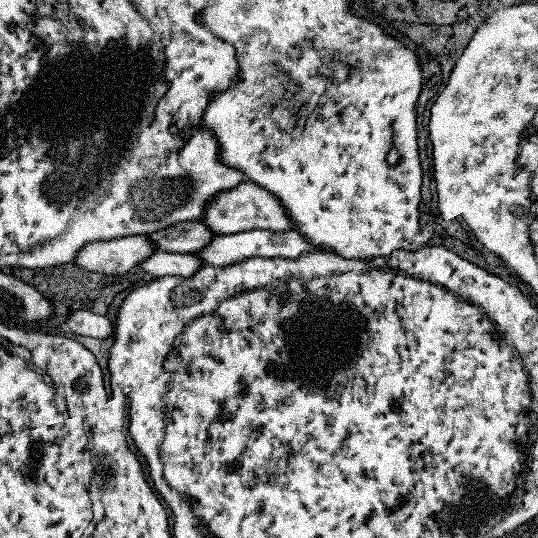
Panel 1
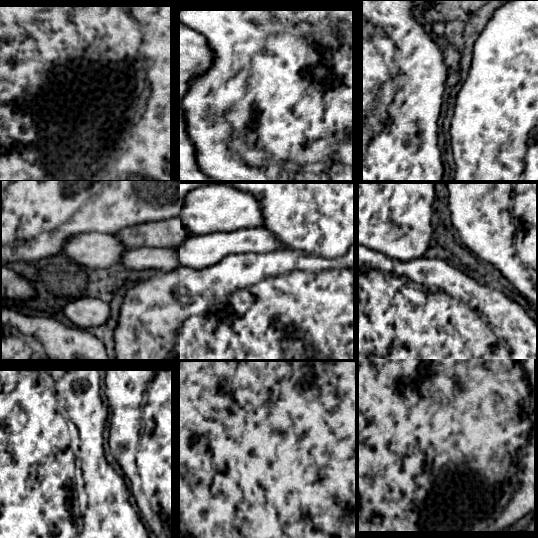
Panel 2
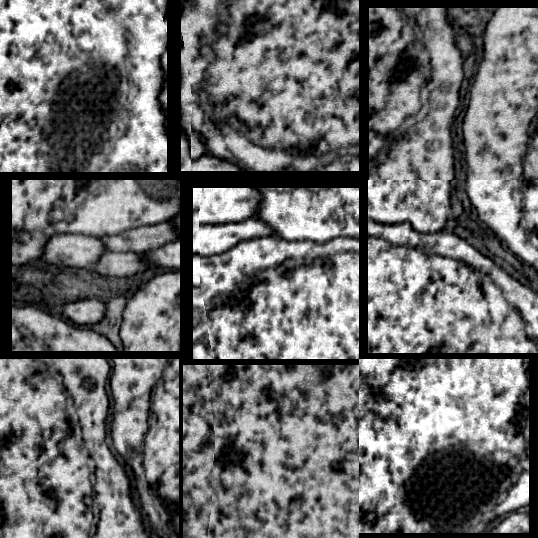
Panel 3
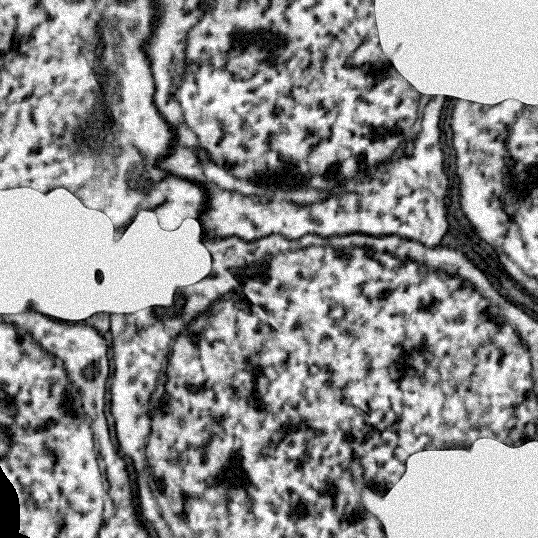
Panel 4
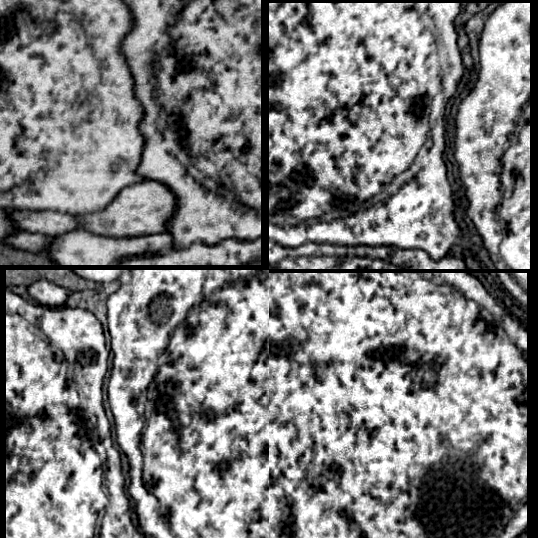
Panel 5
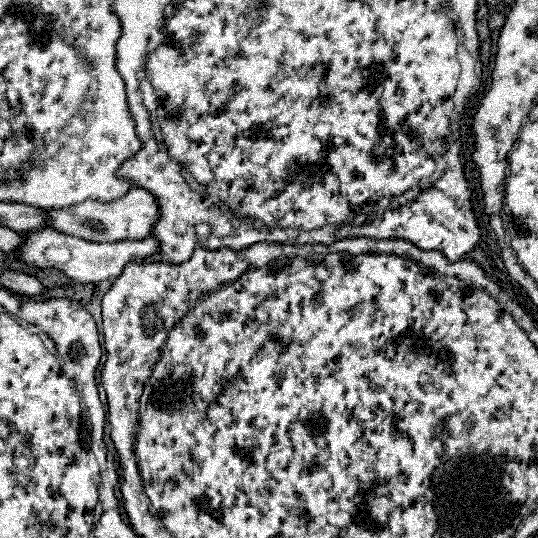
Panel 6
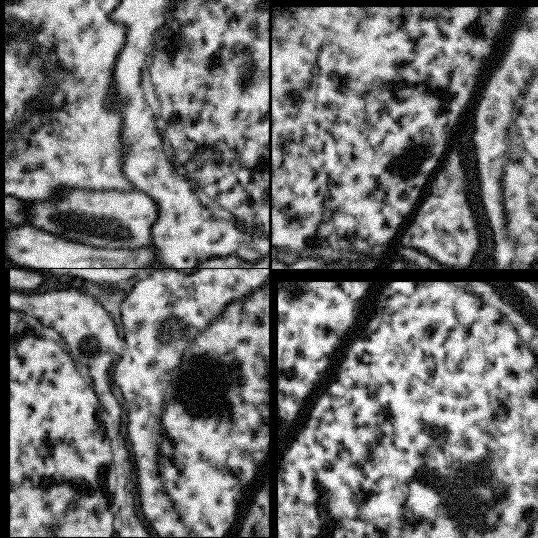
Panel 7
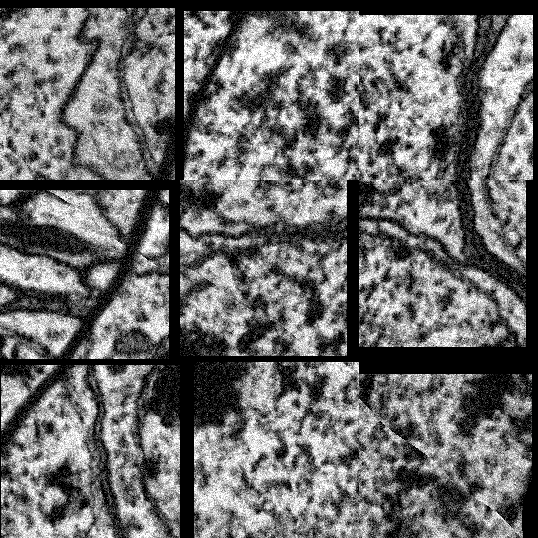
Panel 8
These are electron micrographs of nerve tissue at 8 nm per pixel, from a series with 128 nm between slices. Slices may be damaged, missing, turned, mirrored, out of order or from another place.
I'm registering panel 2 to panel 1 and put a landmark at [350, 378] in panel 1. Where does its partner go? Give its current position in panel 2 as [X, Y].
[338, 385]

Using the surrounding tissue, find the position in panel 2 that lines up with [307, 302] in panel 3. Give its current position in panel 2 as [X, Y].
[289, 312]

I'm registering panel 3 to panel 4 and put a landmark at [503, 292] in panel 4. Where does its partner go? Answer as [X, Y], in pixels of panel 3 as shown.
[516, 279]

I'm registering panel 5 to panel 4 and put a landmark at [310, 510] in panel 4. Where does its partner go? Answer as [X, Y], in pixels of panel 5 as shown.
[293, 506]

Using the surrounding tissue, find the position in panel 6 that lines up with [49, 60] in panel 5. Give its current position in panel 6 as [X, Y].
[57, 65]

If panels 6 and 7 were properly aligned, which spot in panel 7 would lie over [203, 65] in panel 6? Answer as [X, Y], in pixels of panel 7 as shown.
[218, 69]

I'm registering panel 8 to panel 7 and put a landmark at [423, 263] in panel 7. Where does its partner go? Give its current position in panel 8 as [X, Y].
[407, 239]

